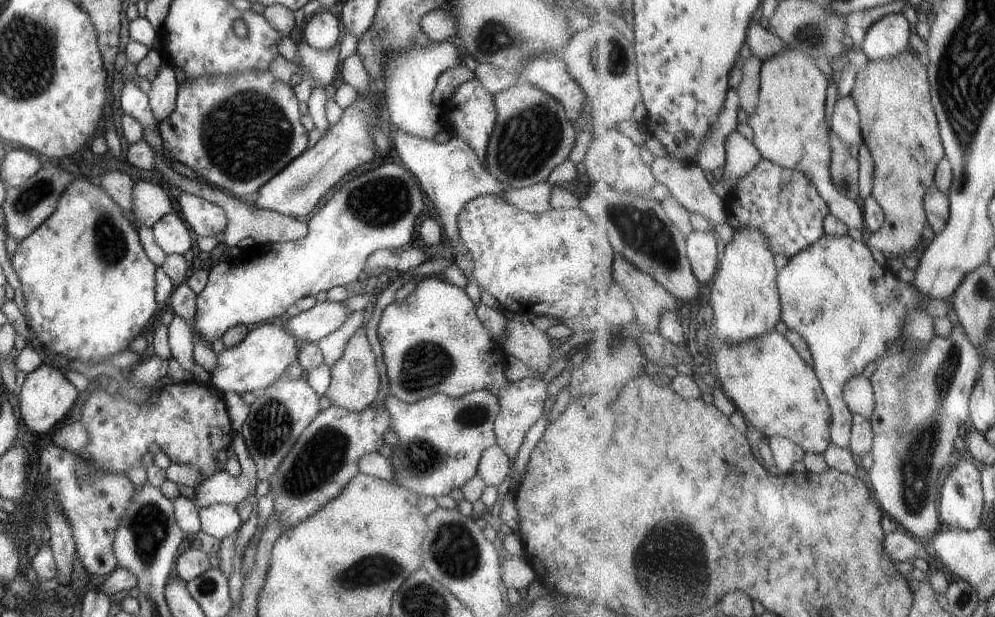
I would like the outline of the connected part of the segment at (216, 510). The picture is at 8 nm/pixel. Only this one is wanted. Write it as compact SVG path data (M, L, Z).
M213 503L206 507L199 507L198 519L200 529L219 540L237 530L242 523L235 506L227 503Z

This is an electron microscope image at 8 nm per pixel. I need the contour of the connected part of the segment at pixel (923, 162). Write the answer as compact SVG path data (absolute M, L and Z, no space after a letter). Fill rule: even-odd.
M915 33L911 35L910 47L892 61L869 60L867 69L855 78L849 94L854 98L853 108L860 116L862 135L875 164L872 195L886 214L883 228L879 232L870 234L866 244L871 250L880 250L889 257L904 257L912 254L917 244L921 242L923 230L928 223L924 198L931 188L936 186L934 177L936 168L946 156L940 122L932 103L929 70L928 42L921 40L918 33Z

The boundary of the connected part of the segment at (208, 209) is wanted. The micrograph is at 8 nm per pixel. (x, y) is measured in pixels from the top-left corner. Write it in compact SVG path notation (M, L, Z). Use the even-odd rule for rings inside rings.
M181 192L176 198L181 218L197 236L215 236L226 228L223 209L201 197Z

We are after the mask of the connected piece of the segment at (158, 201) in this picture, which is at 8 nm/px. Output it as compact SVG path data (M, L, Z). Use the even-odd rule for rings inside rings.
M151 179L134 182L131 212L139 224L150 227L169 211L171 211L171 200L159 185L153 184Z

